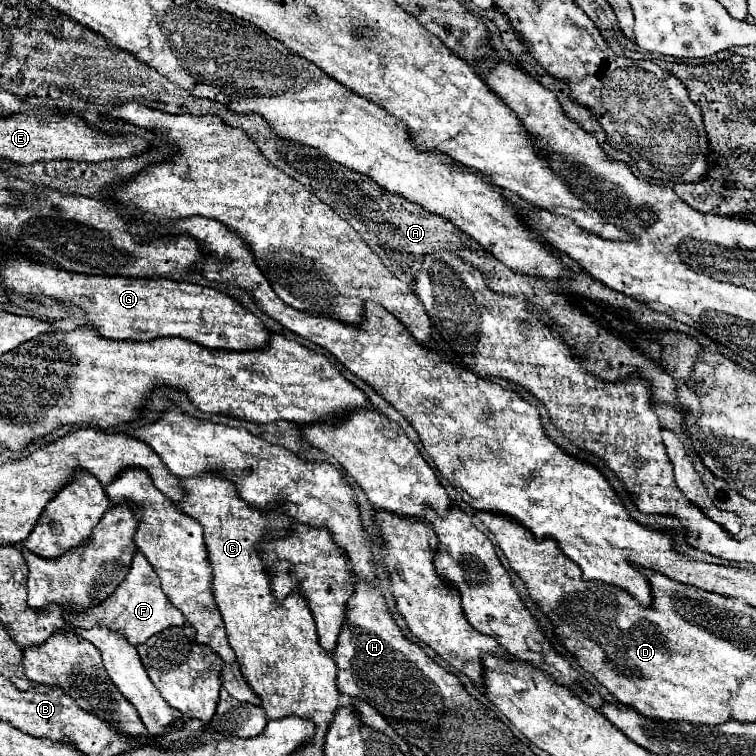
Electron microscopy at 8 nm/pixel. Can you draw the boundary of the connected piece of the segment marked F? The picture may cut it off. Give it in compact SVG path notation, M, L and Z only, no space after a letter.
M136 553L132 559L132 567L128 577L118 585L118 589L108 597L108 601L92 607L90 611L82 611L80 615L66 613L66 631L74 629L90 629L90 627L108 627L114 633L120 633L126 637L126 641L134 647L142 645L148 641L152 635L174 627L174 625L184 625L182 613L168 601L160 587L158 575L152 571L152 565L144 559L144 555Z

